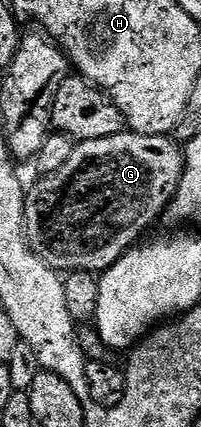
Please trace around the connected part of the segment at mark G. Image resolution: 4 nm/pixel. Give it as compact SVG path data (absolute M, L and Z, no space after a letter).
M124 132L114 134L113 136L98 138L97 140L79 142L75 147L73 156L69 156L69 160L65 160L65 164L61 164L61 168L57 168L57 172L40 177L38 179L40 182L37 183L32 190L30 187L30 189L26 191L25 224L27 225L27 240L31 244L31 251L33 251L42 262L49 264L54 270L60 272L102 272L108 270L120 256L126 254L128 250L132 249L132 247L140 241L139 234L145 233L146 230L154 224L155 218L162 219L164 217L166 208L179 187L179 181L183 175L184 161L185 154L181 149L180 143L162 134Z

